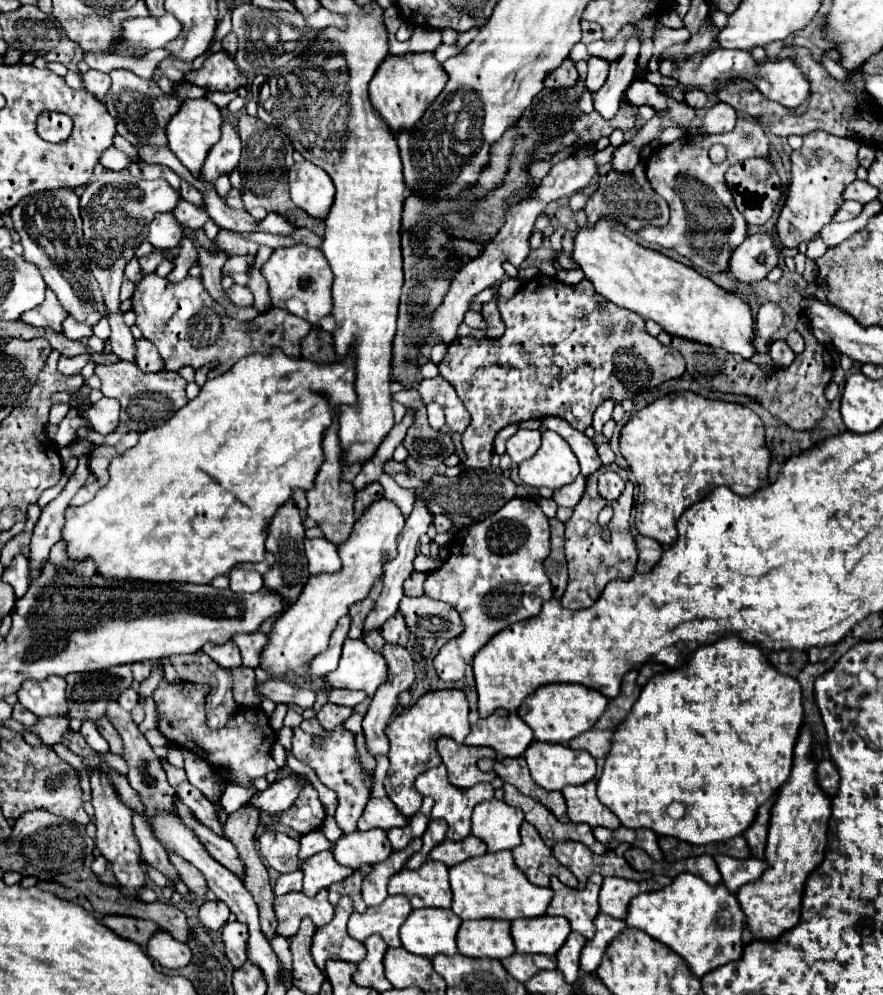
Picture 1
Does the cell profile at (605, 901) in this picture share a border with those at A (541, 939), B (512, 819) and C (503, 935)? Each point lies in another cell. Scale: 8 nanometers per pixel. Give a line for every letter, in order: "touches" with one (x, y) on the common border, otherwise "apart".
A: apart
B: apart
C: apart

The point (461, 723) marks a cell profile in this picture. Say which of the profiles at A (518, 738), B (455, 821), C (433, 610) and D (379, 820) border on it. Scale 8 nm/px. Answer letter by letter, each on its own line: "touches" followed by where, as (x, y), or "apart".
A: touches (467, 733)
B: touches (419, 775)
C: apart
D: touches (397, 807)

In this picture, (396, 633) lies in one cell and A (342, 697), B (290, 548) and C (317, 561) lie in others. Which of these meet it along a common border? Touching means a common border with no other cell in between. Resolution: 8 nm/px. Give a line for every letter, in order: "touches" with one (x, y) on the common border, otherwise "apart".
A: apart
B: apart
C: apart

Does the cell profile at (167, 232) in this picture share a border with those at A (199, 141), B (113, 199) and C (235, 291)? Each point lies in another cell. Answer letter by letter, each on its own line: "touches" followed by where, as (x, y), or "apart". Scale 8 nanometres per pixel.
A: apart
B: touches (153, 219)
C: apart

